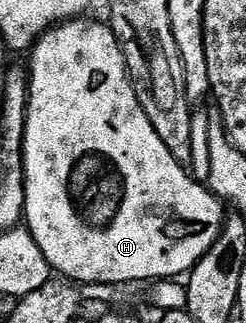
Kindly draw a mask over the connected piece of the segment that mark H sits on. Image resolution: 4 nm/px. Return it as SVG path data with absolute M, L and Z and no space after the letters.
M70 20L52 30L48 34L41 35L32 47L33 54L33 75L28 75L29 84L29 108L25 114L25 143L23 144L23 164L25 165L25 217L24 225L27 227L29 234L34 238L35 244L42 250L43 256L49 261L50 266L56 273L62 274L65 278L74 278L77 284L82 283L105 283L107 285L126 284L125 282L145 282L148 278L152 280L177 280L182 276L188 275L193 267L197 265L197 261L201 259L208 250L217 243L217 238L221 235L221 228L225 224L227 217L226 207L220 198L216 196L208 187L202 184L198 179L194 178L192 173L182 163L175 160L173 153L167 148L167 144L163 144L163 140L159 140L159 132L155 132L155 128L151 124L151 120L147 116L147 112L143 112L141 102L137 98L137 90L133 87L133 80L129 77L129 65L125 63L125 54L121 50L121 42L113 35L112 29L108 25L105 26L101 22L85 22L86 20Z

